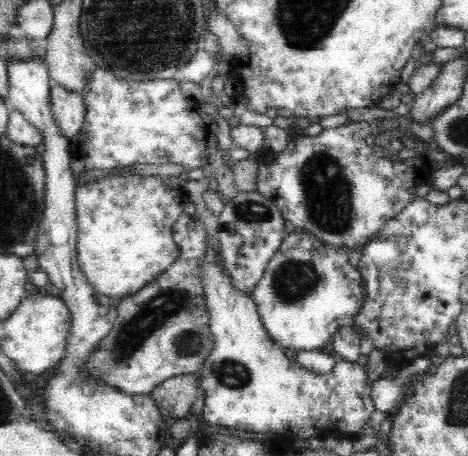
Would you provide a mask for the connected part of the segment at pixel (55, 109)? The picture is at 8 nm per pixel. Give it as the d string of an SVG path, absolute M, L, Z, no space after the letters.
M49 81L49 107L59 135L70 144L77 136L84 118L80 92L68 92L59 84Z

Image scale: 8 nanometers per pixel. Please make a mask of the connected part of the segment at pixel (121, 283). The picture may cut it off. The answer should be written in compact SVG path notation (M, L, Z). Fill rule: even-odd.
M159 175L111 176L98 181L79 183L75 190L75 214L77 263L86 283L94 292L110 298L132 296L165 272L180 251L173 240L172 227L185 213L187 198L178 190L162 181Z

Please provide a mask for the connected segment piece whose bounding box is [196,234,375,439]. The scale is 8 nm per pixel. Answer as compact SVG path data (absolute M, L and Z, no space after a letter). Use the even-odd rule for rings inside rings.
M208 234L204 256L200 257L198 263L202 283L201 296L204 299L214 344L213 350L196 373L198 386L203 392L203 419L210 424L246 432L276 432L280 435L301 436L304 439L314 435L342 433L353 438L366 426L370 414L375 410L371 401L371 389L366 383L365 367L337 358L336 366L328 374L312 374L292 363L283 352L278 353L278 348L268 339L264 330L253 295L235 286L233 277L227 272L226 264L222 262L222 256L223 254L212 246Z

